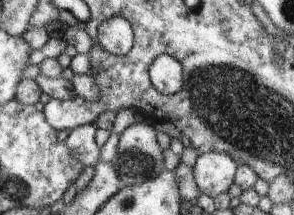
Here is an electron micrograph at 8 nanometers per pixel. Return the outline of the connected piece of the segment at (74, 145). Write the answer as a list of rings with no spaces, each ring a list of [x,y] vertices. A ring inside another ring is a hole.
[[[82,125],[70,131],[68,139],[65,140],[70,151],[78,157],[78,161],[82,161],[82,165],[85,167],[90,165],[95,167],[103,159],[95,141],[97,130],[98,127],[94,127],[94,125]]]

